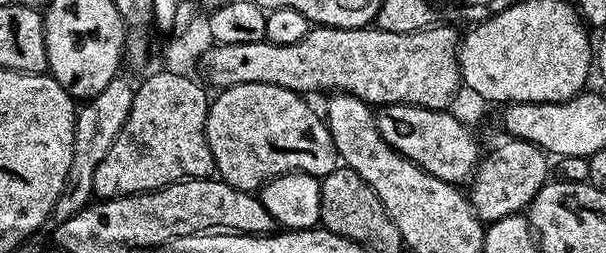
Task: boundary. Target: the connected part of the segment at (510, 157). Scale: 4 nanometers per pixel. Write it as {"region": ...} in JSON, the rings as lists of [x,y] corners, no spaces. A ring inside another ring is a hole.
{"region":[[[515,138],[505,139],[505,144],[500,144],[492,153],[485,155],[481,159],[471,181],[470,187],[470,203],[472,209],[476,211],[476,217],[482,222],[491,222],[498,218],[506,218],[523,213],[531,204],[534,197],[538,194],[538,190],[543,184],[549,183],[548,176],[548,160],[543,148],[539,148],[536,144],[531,144],[528,140],[518,140]]]}

